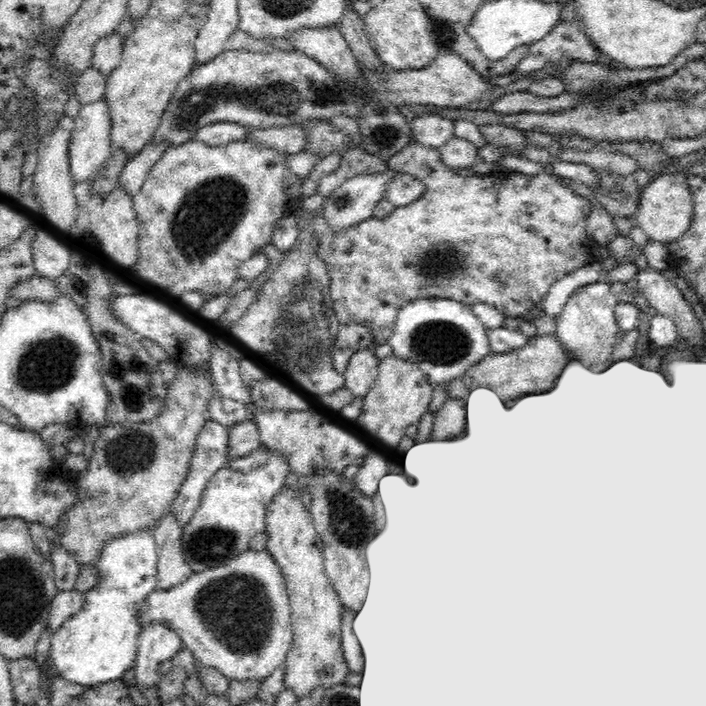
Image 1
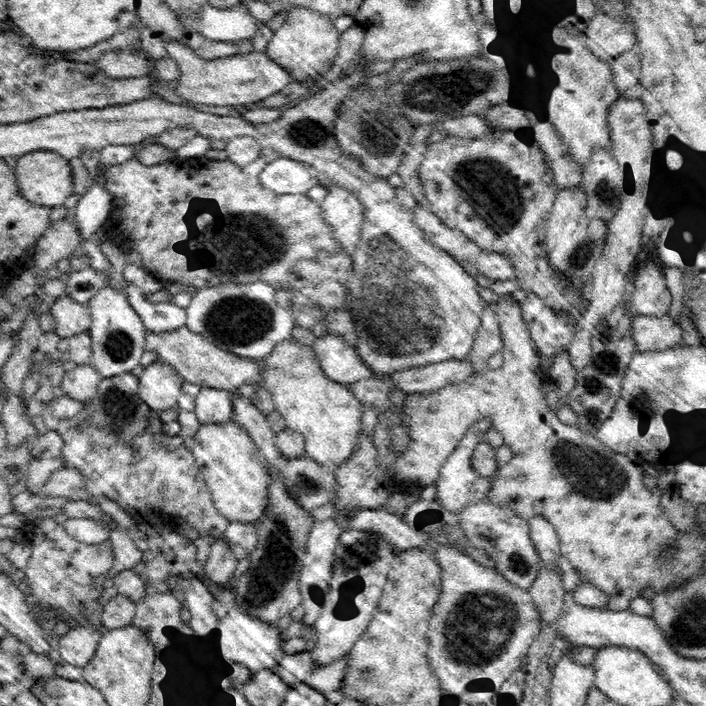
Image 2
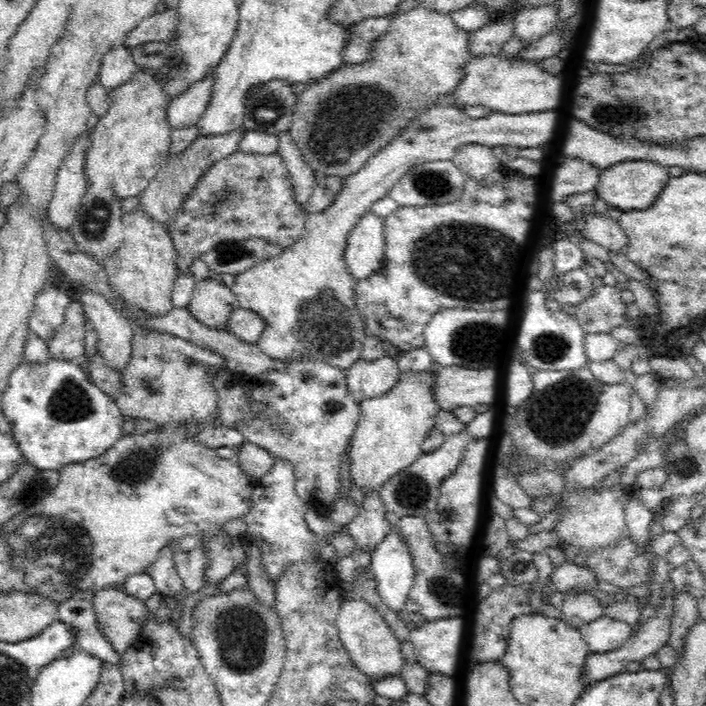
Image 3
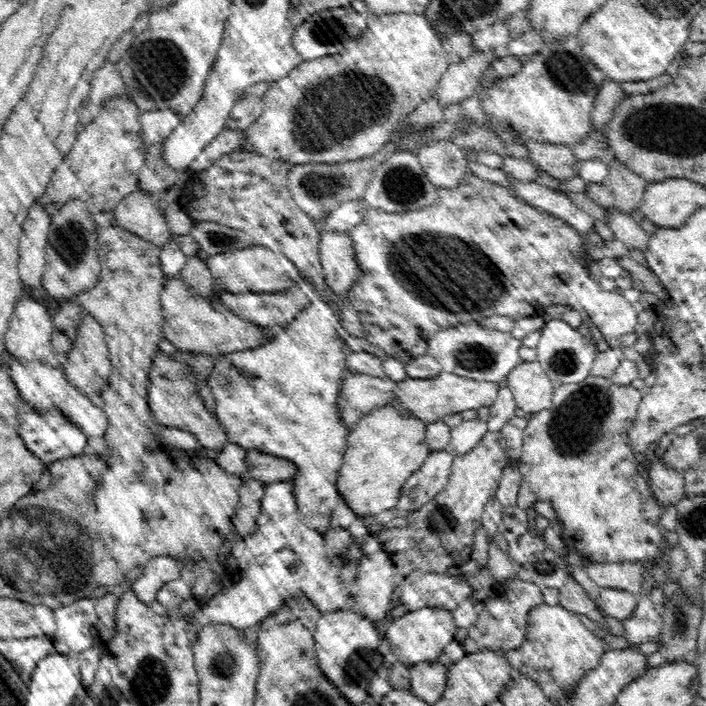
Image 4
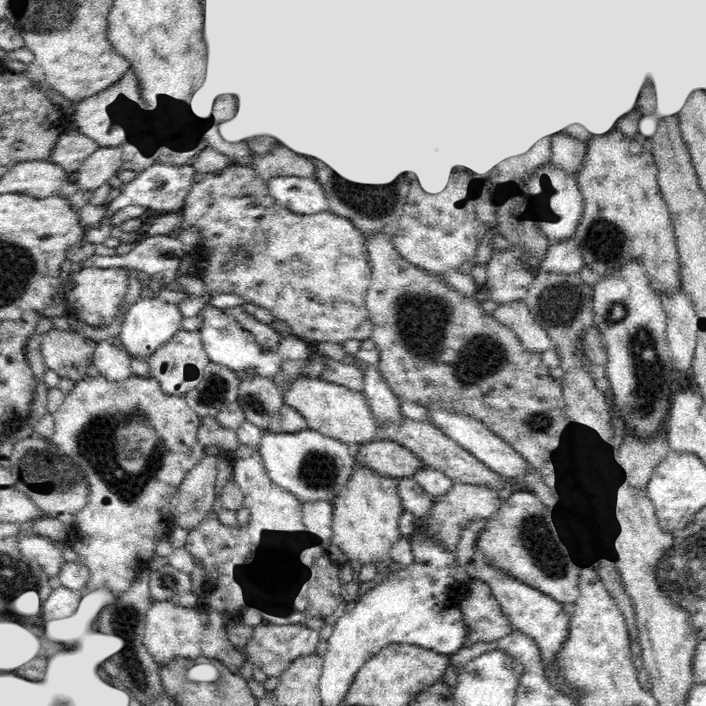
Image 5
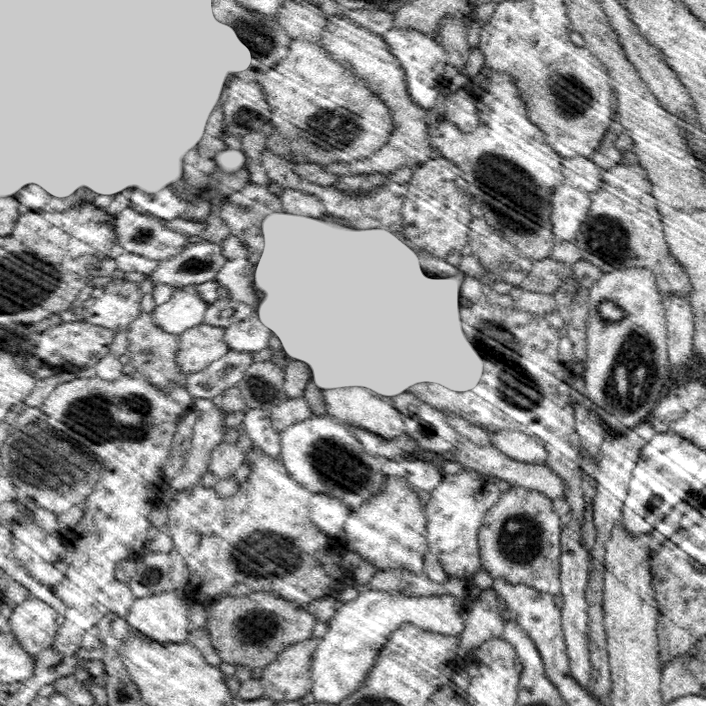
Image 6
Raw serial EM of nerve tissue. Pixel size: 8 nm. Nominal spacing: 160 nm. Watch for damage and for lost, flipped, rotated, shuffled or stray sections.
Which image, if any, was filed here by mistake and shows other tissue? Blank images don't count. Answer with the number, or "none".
none

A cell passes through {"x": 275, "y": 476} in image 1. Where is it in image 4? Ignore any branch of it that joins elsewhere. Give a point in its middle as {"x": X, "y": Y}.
{"x": 157, "y": 572}

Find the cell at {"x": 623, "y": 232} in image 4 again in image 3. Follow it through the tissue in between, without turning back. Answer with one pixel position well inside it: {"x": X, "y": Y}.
{"x": 599, "y": 228}

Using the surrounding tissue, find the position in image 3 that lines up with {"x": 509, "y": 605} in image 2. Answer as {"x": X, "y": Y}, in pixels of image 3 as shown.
{"x": 211, "y": 603}

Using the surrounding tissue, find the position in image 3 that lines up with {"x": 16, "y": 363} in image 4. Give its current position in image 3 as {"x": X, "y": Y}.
{"x": 33, "y": 368}

